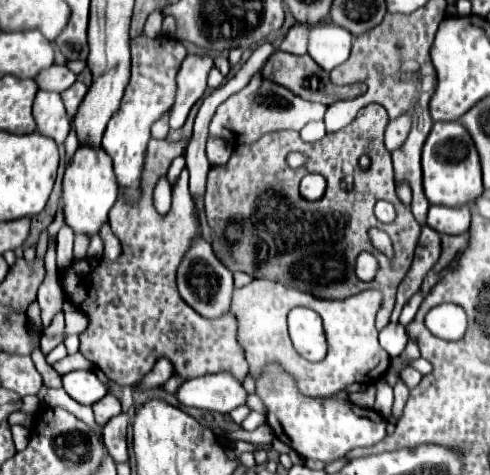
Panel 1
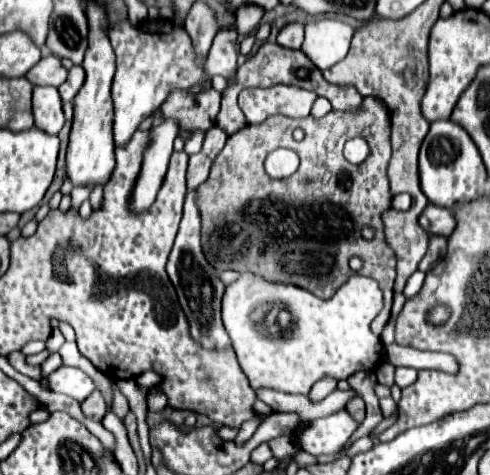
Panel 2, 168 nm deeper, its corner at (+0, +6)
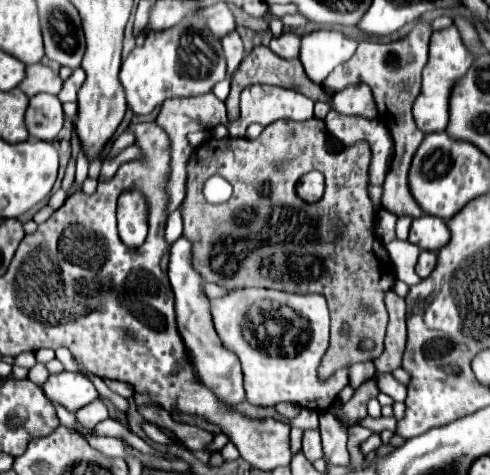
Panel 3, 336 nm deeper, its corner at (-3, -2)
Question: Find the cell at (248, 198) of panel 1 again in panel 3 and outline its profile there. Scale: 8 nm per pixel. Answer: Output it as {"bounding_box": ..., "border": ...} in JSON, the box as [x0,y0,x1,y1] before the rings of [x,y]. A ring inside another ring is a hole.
{"bounding_box":[183,118,395,376],"border":[[[311,118],[307,122],[293,122],[293,120],[279,120],[279,122],[273,122],[269,124],[257,138],[209,138],[205,140],[193,154],[193,158],[189,160],[187,164],[187,196],[183,200],[183,236],[187,236],[191,242],[193,242],[193,266],[195,270],[203,276],[205,282],[215,282],[219,286],[225,286],[229,290],[235,290],[235,288],[247,288],[247,286],[261,286],[261,288],[275,288],[275,290],[283,290],[283,292],[295,292],[295,294],[321,294],[325,296],[327,304],[329,304],[329,312],[331,312],[331,348],[327,350],[327,356],[323,358],[323,364],[319,368],[319,372],[323,376],[329,376],[331,372],[335,372],[337,368],[345,366],[345,364],[355,364],[355,362],[365,362],[365,360],[375,360],[381,352],[383,352],[383,338],[385,338],[385,328],[387,328],[387,310],[385,310],[385,294],[393,288],[395,284],[395,268],[389,260],[389,254],[383,246],[383,242],[379,238],[375,238],[375,232],[373,232],[373,226],[375,226],[375,218],[377,218],[377,210],[375,210],[375,204],[373,200],[369,198],[369,164],[371,164],[371,148],[365,140],[359,140],[357,144],[353,146],[339,146],[335,144],[333,150],[329,150],[329,144],[331,144],[331,134],[325,126],[323,120],[317,120],[317,118]],[[275,164],[281,164],[281,168],[277,170]],[[313,170],[319,170],[323,176],[325,176],[325,194],[319,202],[315,204],[309,204],[309,202],[303,202],[301,198],[297,198],[297,182],[301,180],[301,176],[305,176],[307,172],[313,172]],[[213,174],[219,174],[223,176],[225,180],[231,182],[233,186],[233,196],[225,202],[225,204],[209,204],[203,196],[203,184],[209,176]],[[365,308],[373,308],[375,314],[367,314]],[[343,328],[349,328],[347,334],[343,334]],[[363,340],[373,340],[375,342],[375,348],[371,350],[363,350],[361,348],[361,342]]]}

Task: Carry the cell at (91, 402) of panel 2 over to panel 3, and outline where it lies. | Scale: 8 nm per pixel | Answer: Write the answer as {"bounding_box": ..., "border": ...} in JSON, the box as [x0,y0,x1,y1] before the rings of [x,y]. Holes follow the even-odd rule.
{"bounding_box":[75,398,109,428],"border":[[[97,398],[97,400],[93,400],[91,404],[83,406],[83,408],[81,408],[81,410],[77,410],[75,414],[77,414],[79,424],[81,424],[81,426],[85,426],[85,428],[93,428],[95,424],[103,422],[105,418],[109,418],[107,406],[105,406],[105,402],[103,402],[101,398]]]}

